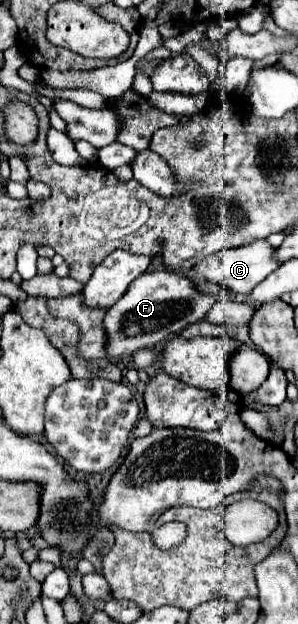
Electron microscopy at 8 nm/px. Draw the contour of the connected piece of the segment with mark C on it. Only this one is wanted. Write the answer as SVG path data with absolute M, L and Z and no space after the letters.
M253 240L245 246L219 250L217 254L207 256L195 266L199 278L205 278L209 282L219 282L233 294L251 294L251 290L277 268L279 268L279 262L275 260L275 248L267 240Z

